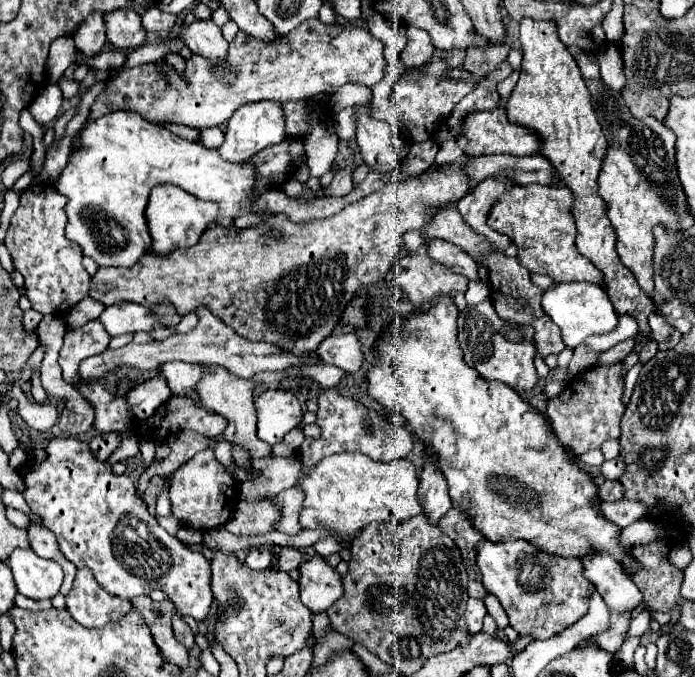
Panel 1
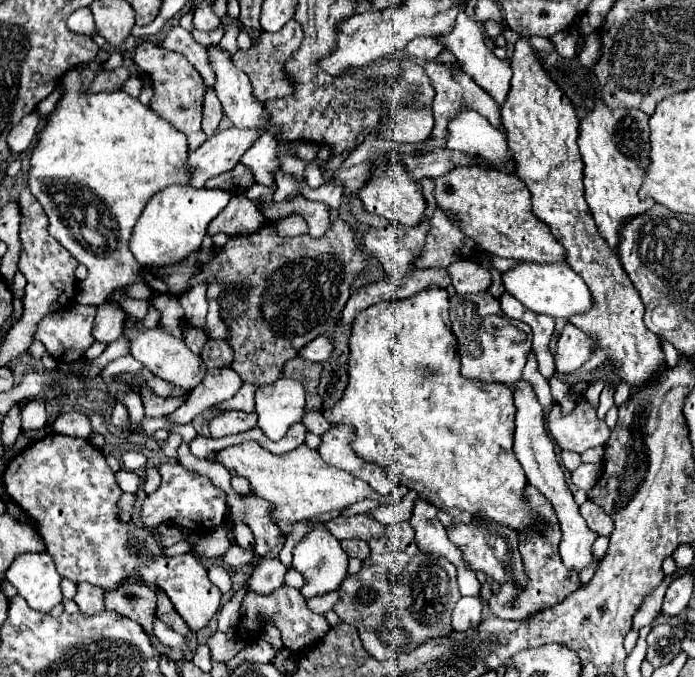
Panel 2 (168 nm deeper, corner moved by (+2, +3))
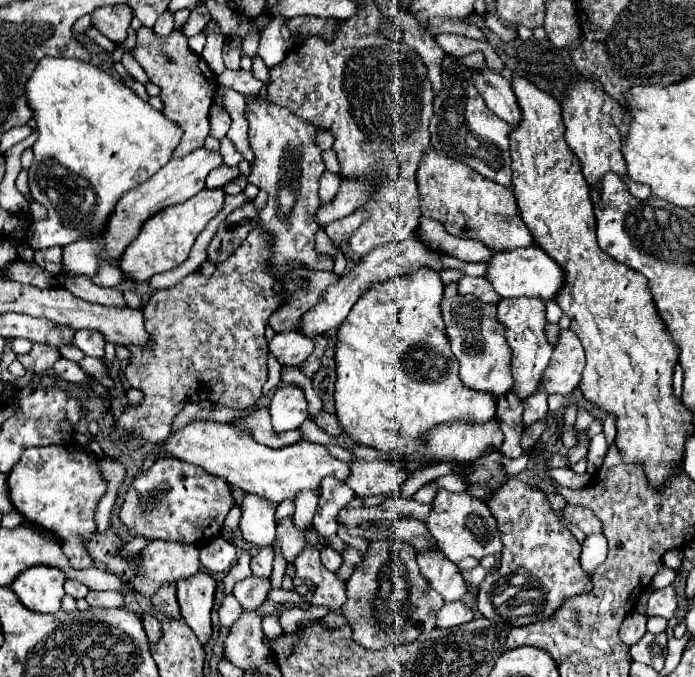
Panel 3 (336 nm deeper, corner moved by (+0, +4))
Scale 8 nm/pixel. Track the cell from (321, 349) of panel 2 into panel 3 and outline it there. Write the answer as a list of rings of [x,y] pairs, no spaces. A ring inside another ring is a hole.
[[[275,333],[269,351],[281,367],[299,367],[313,351],[313,341],[301,333]]]

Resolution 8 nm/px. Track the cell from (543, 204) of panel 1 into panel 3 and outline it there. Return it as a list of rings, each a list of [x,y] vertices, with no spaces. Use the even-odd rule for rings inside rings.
[[[429,149],[417,169],[417,189],[421,195],[421,217],[439,221],[447,233],[461,239],[477,239],[491,251],[509,251],[533,245],[533,235],[519,217],[513,189],[503,187],[461,161],[447,157],[443,151]]]

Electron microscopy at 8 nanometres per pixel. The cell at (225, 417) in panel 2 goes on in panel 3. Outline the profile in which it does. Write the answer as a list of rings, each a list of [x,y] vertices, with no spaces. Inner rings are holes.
[[[261,407],[259,411],[255,411],[251,417],[235,421],[237,425],[241,425],[243,429],[249,429],[255,437],[255,441],[267,445],[267,447],[287,447],[293,445],[297,441],[303,439],[303,433],[299,429],[295,431],[287,431],[287,433],[275,433],[273,425],[271,425],[271,417],[269,411],[265,407]]]

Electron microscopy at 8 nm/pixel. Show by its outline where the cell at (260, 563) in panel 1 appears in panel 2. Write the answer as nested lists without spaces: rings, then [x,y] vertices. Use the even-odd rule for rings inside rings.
[[[231,546],[223,556],[221,556],[221,562],[225,564],[225,566],[247,566],[247,564],[251,564],[251,560],[253,560],[253,556],[255,556],[255,552],[253,550],[243,550],[243,548],[239,548],[239,546]]]

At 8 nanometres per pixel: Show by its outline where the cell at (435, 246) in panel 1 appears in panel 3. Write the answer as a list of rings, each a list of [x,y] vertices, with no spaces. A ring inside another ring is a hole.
[[[465,275],[459,281],[459,295],[467,295],[467,293],[479,297],[485,303],[493,303],[493,305],[501,299],[499,293],[495,293],[495,289],[491,289],[491,283],[485,277],[469,277],[469,275]]]

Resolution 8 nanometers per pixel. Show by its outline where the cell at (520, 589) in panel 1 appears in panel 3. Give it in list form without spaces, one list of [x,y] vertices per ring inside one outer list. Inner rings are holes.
[[[439,489],[431,507],[433,509],[431,509],[425,525],[427,525],[429,533],[435,537],[437,547],[449,561],[459,563],[465,557],[481,559],[487,553],[501,553],[503,545],[501,545],[501,539],[497,533],[495,517],[489,513],[489,509],[483,501],[471,497],[469,493],[451,493],[451,491]]]

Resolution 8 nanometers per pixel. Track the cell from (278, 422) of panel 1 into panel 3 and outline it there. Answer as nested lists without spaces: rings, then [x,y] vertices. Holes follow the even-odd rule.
[[[283,385],[279,387],[269,403],[269,413],[273,419],[275,431],[291,431],[303,425],[303,421],[309,417],[307,413],[307,399],[301,387],[295,385]]]

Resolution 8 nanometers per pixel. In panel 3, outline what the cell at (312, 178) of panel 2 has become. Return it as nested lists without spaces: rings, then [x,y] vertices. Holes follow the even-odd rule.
[[[324,171],[321,175],[321,181],[319,181],[318,195],[321,197],[321,203],[331,203],[335,193],[339,191],[339,185],[341,185],[341,177],[335,175],[331,171]]]

